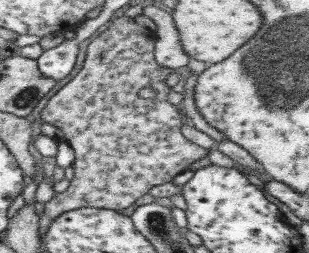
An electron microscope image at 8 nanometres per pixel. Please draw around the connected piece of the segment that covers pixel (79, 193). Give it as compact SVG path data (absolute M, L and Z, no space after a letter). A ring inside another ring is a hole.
M120 17L112 26L90 42L86 49L86 58L80 72L66 83L48 104L42 109L43 123L50 123L62 130L65 141L74 150L74 177L66 191L55 194L45 204L45 210L39 216L39 237L47 235L50 223L66 211L92 207L98 209L126 209L134 205L150 188L171 181L178 173L188 170L198 159L207 157L208 150L200 144L190 141L182 133L182 114L178 107L167 101L170 92L165 81L173 73L158 65L155 60L156 35L150 29L140 26L135 19ZM145 88L157 92L153 99L141 99L139 94Z

